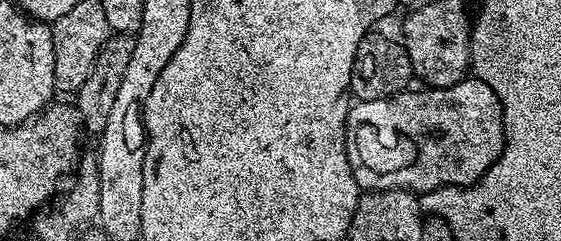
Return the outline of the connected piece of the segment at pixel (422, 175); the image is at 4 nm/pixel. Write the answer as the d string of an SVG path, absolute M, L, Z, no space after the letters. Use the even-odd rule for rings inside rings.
M469 75L445 89L431 87L425 93L405 91L398 97L377 101L356 101L348 111L344 142L350 159L350 171L361 190L411 189L417 195L445 187L472 187L490 171L492 164L504 154L504 108L498 95L484 81Z

